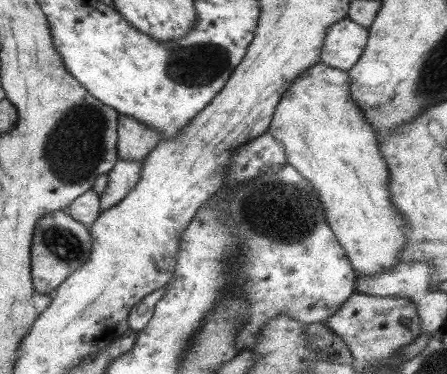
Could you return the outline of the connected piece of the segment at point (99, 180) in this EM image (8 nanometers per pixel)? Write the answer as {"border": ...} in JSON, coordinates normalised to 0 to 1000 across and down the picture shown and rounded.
{"border":[[[226,465],[213,476],[201,508],[186,513],[181,524],[159,540],[159,548],[145,561],[145,572],[197,610],[217,578],[224,578],[221,527],[235,511],[235,500],[239,500],[239,471]]]}

